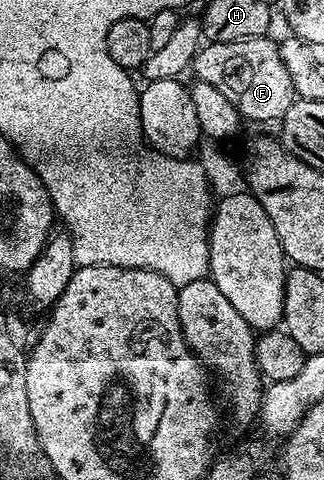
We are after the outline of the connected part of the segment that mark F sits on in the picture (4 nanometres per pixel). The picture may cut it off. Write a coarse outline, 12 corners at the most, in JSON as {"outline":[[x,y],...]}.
{"outline":[[267,35],[203,44],[192,73],[245,120],[277,122],[292,75]]}

